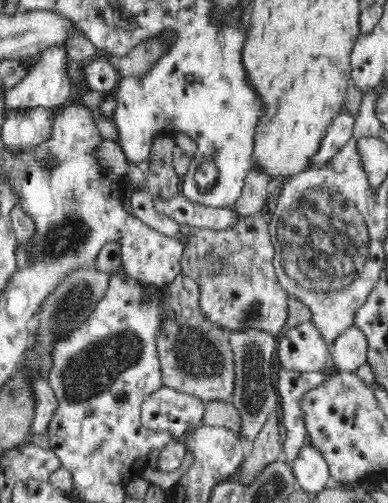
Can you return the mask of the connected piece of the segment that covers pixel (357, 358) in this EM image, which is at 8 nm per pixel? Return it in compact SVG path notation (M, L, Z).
M355 324L340 334L331 346L333 372L356 372L367 360L368 345L365 335Z

